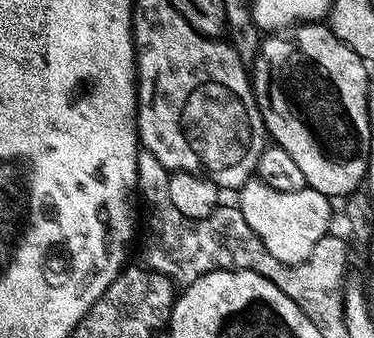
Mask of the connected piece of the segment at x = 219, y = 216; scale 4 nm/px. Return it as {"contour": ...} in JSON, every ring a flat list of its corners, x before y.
{"contour":[[150,155,139,158,138,196,143,196,143,217,141,213,141,237,143,233,143,261,150,272,164,273,172,282,190,283,206,273,239,268,239,216,243,214,238,204,220,204,208,217,193,219,181,215,169,196,171,173,157,159]]}

